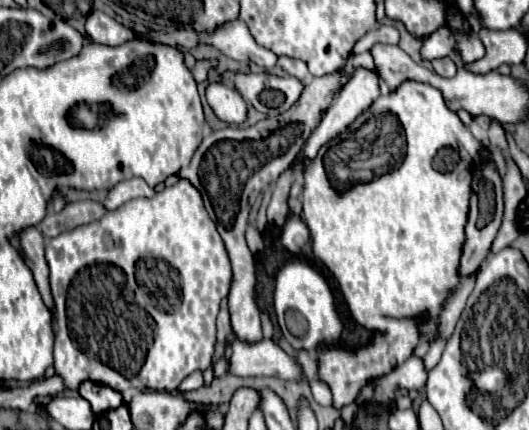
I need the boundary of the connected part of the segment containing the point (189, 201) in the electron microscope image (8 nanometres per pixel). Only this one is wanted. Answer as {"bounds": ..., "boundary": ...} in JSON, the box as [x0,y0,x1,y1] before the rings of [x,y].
{"bounds":[45,179,231,391],"boundary":[[[181,179],[173,187],[165,187],[165,191],[157,193],[151,199],[139,197],[139,199],[127,201],[125,205],[121,205],[121,209],[109,211],[99,221],[81,225],[73,231],[67,231],[67,233],[53,237],[49,241],[49,245],[45,247],[45,259],[47,259],[49,271],[51,271],[51,295],[53,295],[55,321],[57,321],[55,363],[53,365],[57,369],[57,375],[61,375],[65,379],[67,389],[77,389],[83,381],[89,379],[95,383],[109,385],[117,391],[125,391],[131,387],[133,389],[145,389],[147,387],[147,389],[155,389],[155,391],[175,391],[187,375],[191,375],[197,369],[205,371],[211,365],[213,347],[215,347],[215,319],[217,319],[221,299],[227,297],[227,293],[229,293],[231,263],[229,263],[229,255],[225,251],[225,245],[223,245],[223,241],[215,229],[215,223],[207,215],[201,193],[187,179]]]}

